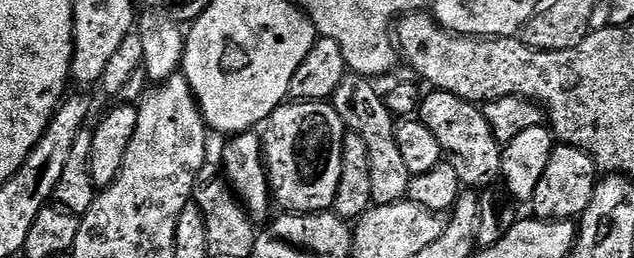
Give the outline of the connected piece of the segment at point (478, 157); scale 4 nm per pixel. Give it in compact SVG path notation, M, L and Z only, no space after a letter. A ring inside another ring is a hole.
M431 90L424 95L417 116L425 126L429 126L429 130L433 130L433 134L437 134L437 142L441 142L444 153L448 157L456 156L451 158L457 161L464 185L491 184L502 177L504 145L499 143L480 105L457 98L457 94Z

